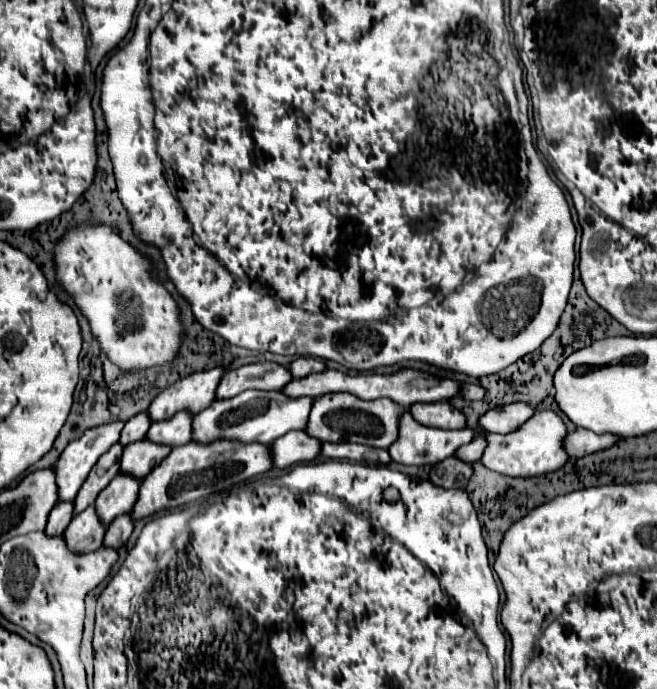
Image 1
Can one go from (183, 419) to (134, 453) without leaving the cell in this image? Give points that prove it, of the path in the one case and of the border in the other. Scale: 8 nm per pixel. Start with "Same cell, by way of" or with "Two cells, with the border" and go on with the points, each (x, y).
Two cells, with the border (146, 438), (150, 439), (150, 441), (154, 443), (169, 445), (171, 448)

